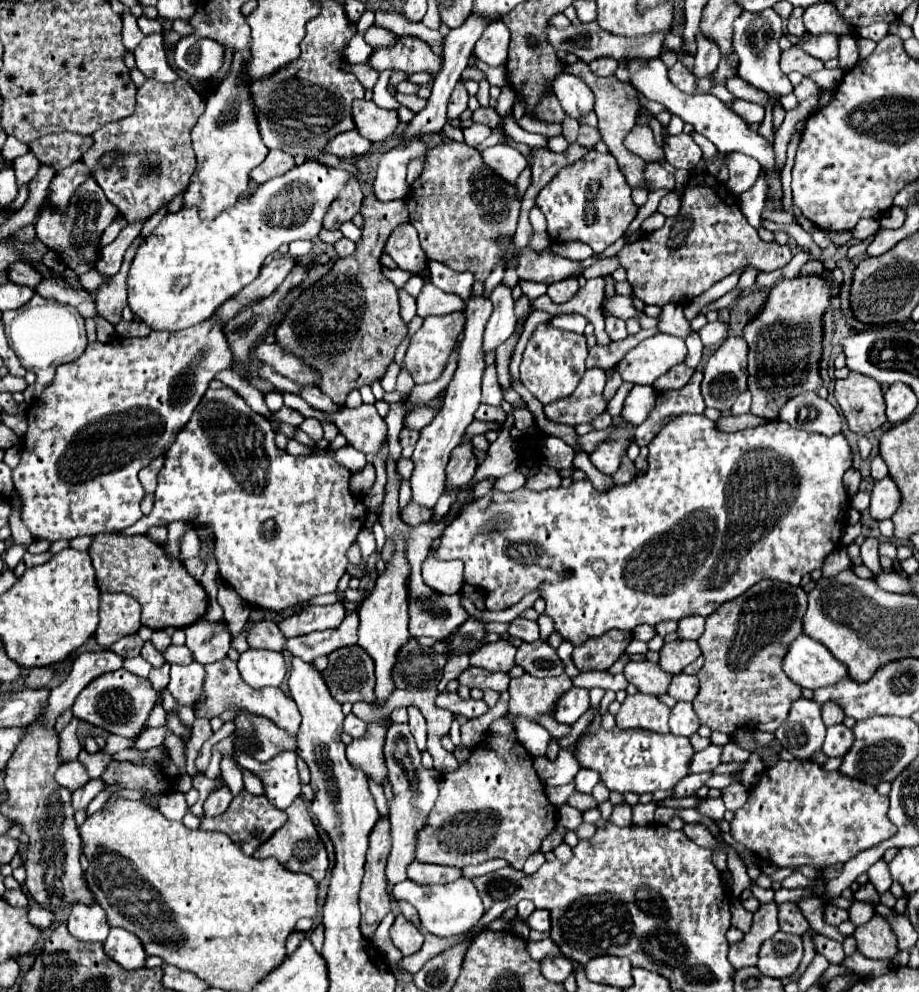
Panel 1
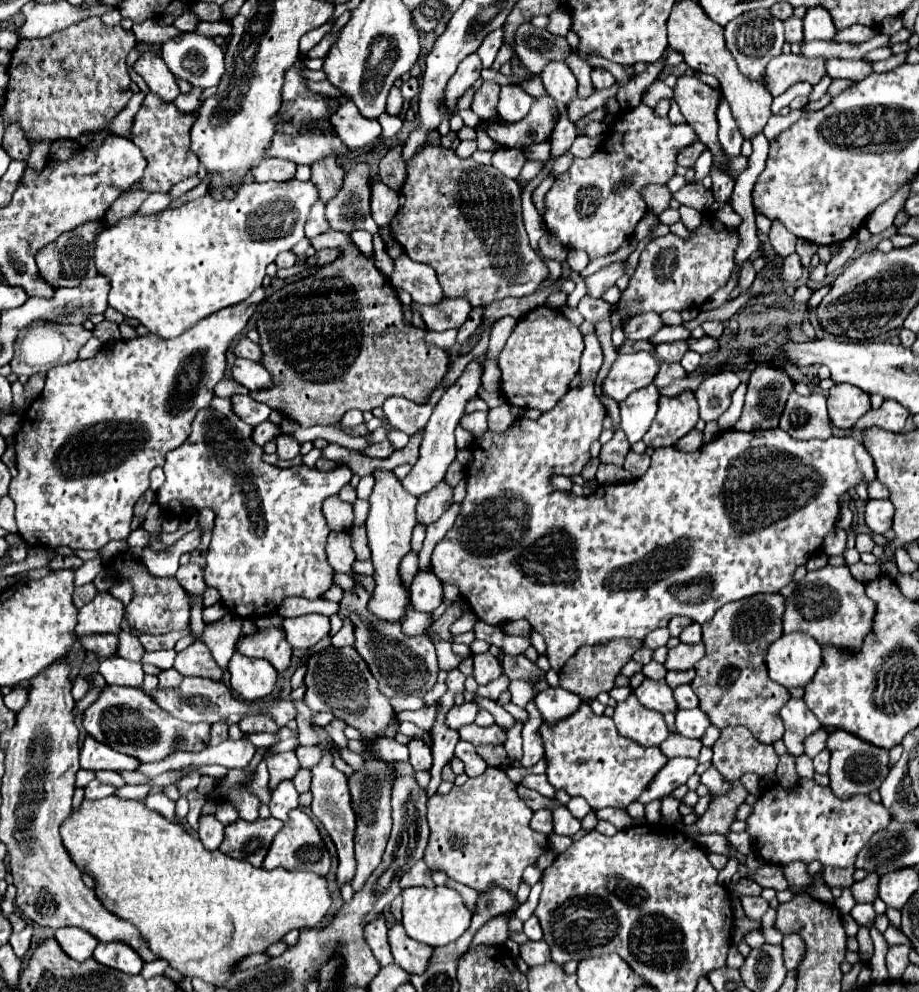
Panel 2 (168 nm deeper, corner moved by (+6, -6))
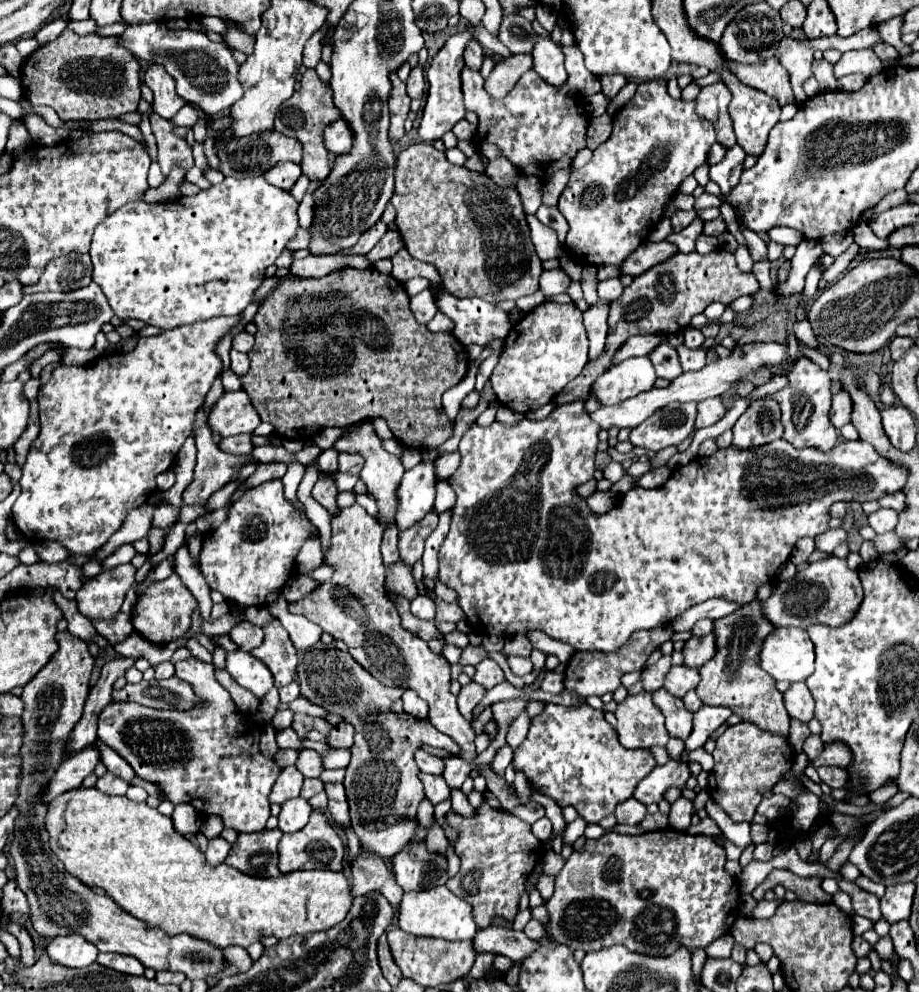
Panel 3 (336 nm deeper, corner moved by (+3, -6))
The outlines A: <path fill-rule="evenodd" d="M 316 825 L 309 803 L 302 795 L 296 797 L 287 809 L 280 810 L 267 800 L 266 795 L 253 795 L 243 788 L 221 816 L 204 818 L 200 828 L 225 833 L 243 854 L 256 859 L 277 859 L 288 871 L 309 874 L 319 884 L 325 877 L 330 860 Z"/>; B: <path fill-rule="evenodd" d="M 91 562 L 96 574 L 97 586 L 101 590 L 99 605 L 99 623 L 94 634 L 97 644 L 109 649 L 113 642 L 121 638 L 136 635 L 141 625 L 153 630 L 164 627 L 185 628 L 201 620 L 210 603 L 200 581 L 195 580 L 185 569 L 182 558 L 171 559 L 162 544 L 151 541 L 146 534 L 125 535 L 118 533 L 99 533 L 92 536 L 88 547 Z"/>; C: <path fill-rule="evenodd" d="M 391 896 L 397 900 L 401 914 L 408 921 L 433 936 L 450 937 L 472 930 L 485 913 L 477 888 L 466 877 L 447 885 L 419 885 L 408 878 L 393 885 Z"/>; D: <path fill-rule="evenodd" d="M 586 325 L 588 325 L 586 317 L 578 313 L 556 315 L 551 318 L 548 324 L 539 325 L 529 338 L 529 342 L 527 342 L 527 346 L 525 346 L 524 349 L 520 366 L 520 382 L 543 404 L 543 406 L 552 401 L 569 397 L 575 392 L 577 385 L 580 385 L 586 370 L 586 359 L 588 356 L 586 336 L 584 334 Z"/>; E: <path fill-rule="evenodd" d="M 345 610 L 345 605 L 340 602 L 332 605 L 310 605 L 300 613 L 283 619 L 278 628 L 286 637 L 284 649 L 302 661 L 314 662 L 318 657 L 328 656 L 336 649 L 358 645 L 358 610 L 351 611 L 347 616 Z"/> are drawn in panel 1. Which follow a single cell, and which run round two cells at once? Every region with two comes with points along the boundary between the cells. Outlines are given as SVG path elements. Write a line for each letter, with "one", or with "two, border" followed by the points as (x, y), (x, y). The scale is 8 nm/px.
A: two, border (284, 809), (286, 819), (282, 825), (252, 853), (253, 855)
B: two, border (102, 593), (105, 591), (122, 591), (132, 596), (141, 607), (140, 622), (142, 624)
C: two, border (398, 902), (401, 900), (408, 902), (416, 910), (421, 928)
D: two, border (547, 324), (565, 330), (583, 334)
E: two, border (345, 615), (335, 627), (286, 638)

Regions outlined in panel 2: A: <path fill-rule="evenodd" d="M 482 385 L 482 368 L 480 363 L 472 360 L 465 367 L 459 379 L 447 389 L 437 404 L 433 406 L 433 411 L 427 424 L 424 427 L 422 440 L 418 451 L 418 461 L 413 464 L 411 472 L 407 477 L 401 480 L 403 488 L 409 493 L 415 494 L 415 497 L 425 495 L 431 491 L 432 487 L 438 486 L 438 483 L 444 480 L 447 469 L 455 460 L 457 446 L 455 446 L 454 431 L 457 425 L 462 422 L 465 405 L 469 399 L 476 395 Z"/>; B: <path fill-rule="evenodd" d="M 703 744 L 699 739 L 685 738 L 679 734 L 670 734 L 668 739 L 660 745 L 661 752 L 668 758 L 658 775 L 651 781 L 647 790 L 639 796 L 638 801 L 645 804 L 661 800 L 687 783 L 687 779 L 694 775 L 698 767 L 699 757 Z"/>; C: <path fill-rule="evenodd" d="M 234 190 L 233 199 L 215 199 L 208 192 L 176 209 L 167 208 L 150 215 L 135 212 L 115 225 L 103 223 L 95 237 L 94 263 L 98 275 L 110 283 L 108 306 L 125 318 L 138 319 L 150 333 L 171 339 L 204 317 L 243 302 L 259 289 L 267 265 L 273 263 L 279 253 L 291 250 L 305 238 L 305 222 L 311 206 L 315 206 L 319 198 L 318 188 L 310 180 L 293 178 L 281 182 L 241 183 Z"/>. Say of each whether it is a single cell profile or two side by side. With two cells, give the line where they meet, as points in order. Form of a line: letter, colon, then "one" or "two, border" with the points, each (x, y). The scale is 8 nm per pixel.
A: one
B: two, border (668, 759), (676, 756), (696, 759)
C: one

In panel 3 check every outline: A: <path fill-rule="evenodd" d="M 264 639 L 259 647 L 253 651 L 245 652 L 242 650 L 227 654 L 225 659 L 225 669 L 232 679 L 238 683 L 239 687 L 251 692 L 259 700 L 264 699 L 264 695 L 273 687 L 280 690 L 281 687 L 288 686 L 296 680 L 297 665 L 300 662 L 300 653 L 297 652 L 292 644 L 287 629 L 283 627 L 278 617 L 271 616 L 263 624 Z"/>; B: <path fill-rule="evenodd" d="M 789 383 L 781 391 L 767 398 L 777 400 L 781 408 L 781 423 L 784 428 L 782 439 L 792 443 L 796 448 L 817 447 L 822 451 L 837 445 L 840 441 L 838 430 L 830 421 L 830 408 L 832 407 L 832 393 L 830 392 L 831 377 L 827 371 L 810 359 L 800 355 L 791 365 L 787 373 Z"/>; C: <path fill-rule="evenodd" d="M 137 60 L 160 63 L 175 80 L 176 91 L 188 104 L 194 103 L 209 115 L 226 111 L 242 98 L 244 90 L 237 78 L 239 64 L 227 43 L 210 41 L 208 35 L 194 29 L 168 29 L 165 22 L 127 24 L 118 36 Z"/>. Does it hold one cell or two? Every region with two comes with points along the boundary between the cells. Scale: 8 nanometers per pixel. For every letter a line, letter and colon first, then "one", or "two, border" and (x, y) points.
A: two, border (248, 652), (255, 656), (270, 671), (273, 676), (274, 686)
B: one
C: one

